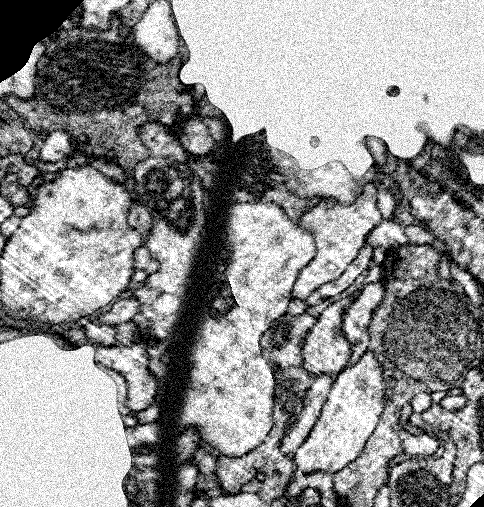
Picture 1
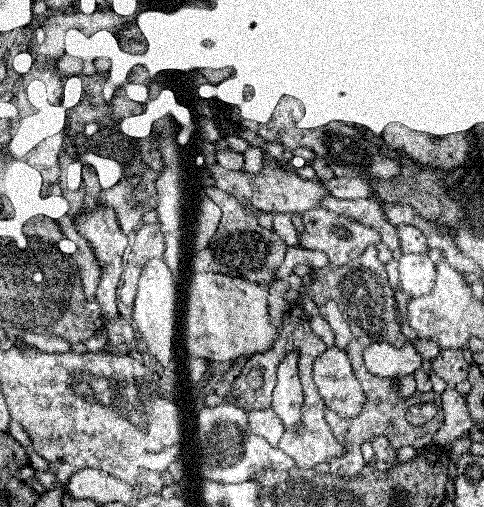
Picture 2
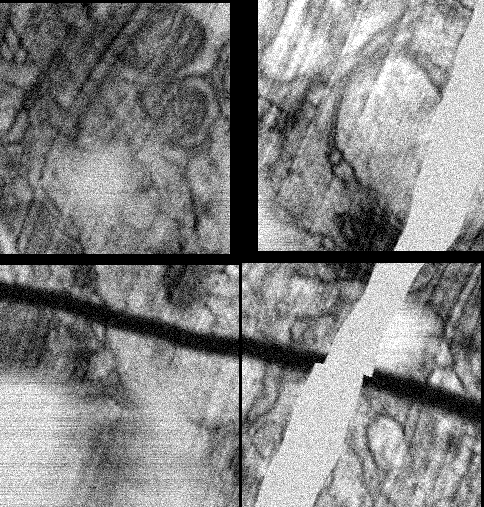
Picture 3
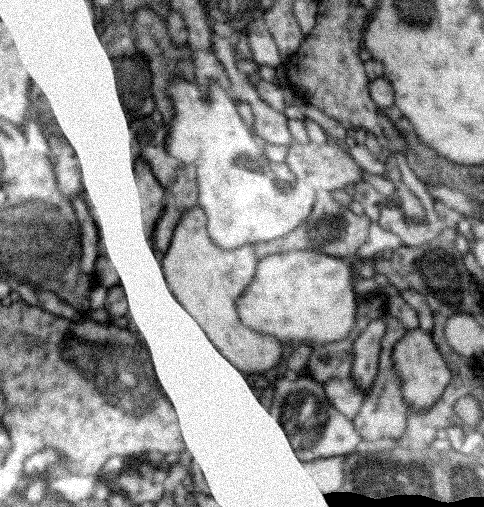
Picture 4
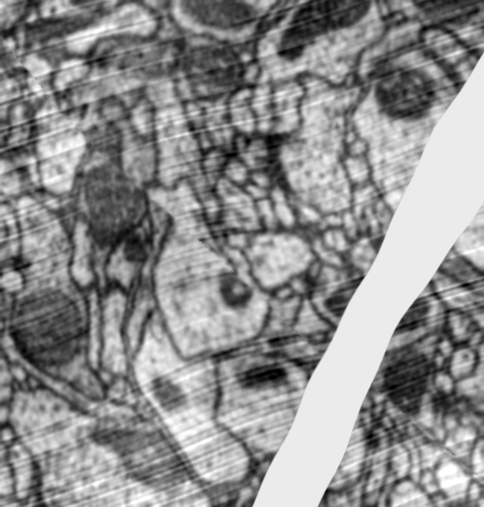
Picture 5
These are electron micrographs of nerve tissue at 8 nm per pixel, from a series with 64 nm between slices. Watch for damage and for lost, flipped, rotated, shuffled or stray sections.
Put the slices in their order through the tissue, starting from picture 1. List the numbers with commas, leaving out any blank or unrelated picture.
1, 3, 2, 4, 5

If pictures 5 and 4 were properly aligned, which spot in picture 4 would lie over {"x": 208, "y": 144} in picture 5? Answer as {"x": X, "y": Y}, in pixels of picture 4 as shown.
{"x": 238, "y": 66}

